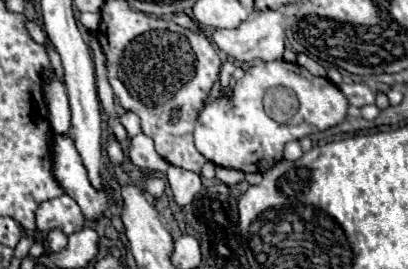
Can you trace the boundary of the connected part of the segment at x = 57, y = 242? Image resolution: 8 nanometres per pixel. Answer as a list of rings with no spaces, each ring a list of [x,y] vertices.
[[[52,230],[48,232],[46,236],[46,250],[48,252],[60,252],[64,246],[66,246],[66,236],[60,232],[60,230]]]

